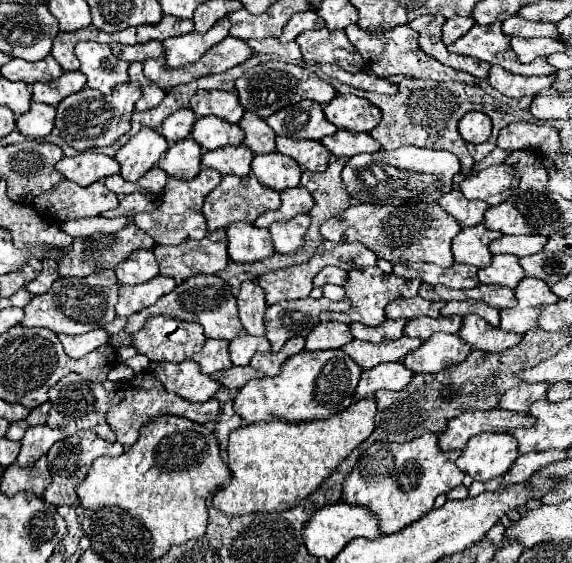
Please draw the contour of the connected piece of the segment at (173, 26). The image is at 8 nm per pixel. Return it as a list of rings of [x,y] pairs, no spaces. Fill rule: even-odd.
[[[163,16],[159,24],[153,26],[137,26],[137,40],[141,44],[151,40],[167,40],[171,36],[181,36],[193,32],[193,20],[179,20],[175,16]]]

